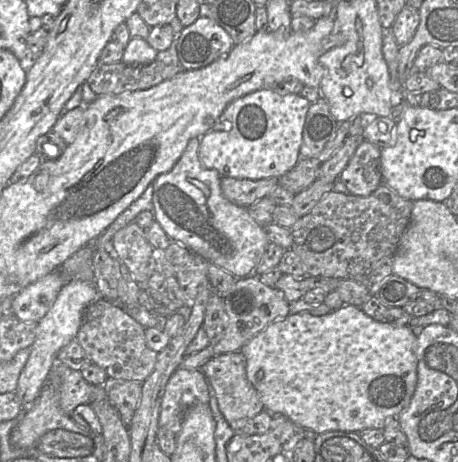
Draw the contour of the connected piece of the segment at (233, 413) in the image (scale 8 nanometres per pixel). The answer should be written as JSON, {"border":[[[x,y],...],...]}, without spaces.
{"border":[[[240,351],[215,356],[200,371],[215,394],[221,414],[235,432],[265,410],[256,389],[247,378],[246,359]]]}

